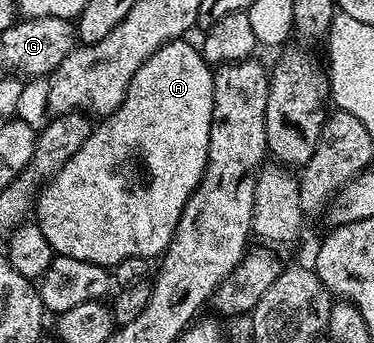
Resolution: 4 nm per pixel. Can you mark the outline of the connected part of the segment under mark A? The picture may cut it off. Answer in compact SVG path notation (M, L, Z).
M178 39L168 41L131 79L131 83L125 92L123 103L114 113L108 117L98 120L93 126L93 134L67 159L67 163L53 177L53 180L41 190L35 202L35 223L47 235L47 243L51 243L54 254L70 257L71 259L83 259L87 263L112 267L118 265L123 259L132 257L147 257L157 259L164 254L169 247L169 241L173 238L175 227L179 223L179 215L187 203L187 199L197 189L201 176L205 170L205 164L209 158L209 128L213 118L213 74L208 61L201 55L200 48L196 44L188 45L188 40Z

